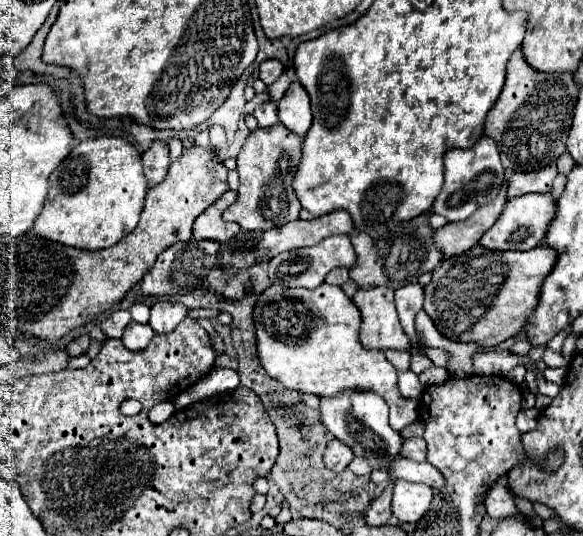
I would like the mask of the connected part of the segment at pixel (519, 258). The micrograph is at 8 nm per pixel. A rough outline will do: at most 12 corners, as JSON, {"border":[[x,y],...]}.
{"border":[[554,248],[444,260],[424,310],[494,348],[538,306]]}

